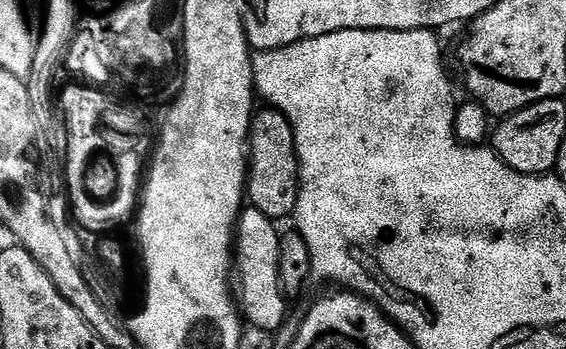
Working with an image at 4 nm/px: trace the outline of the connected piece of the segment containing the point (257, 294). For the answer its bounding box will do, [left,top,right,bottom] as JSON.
[234,208,289,332]

